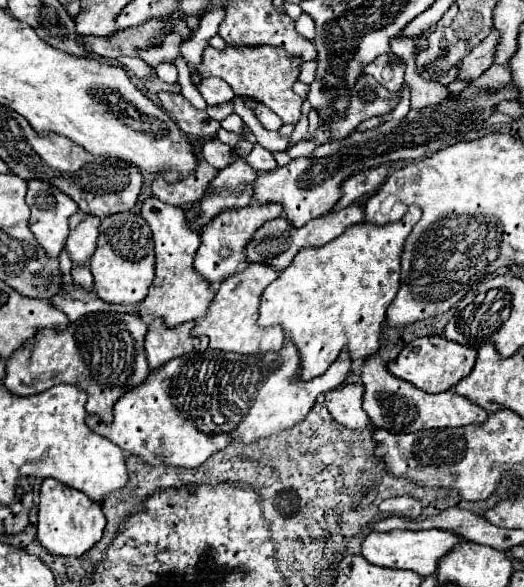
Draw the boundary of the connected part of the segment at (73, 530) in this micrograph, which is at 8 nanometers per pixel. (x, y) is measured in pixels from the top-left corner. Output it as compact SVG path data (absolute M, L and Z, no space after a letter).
M45 479L39 491L39 521L37 521L37 541L51 555L61 557L81 557L99 539L105 529L105 517L101 503L85 497L85 493L71 489L55 479Z

